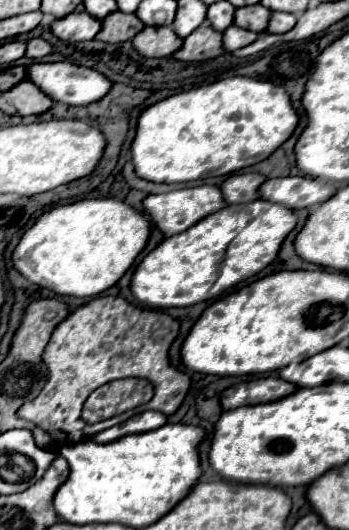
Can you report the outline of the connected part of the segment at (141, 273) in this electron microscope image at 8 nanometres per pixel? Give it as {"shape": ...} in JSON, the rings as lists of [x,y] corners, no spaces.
{"shape":[[[265,199],[249,205],[227,205],[185,233],[173,235],[155,247],[137,267],[131,279],[131,291],[145,307],[159,309],[189,307],[215,299],[271,265],[285,237],[295,227],[297,217],[285,205],[273,205]]]}

